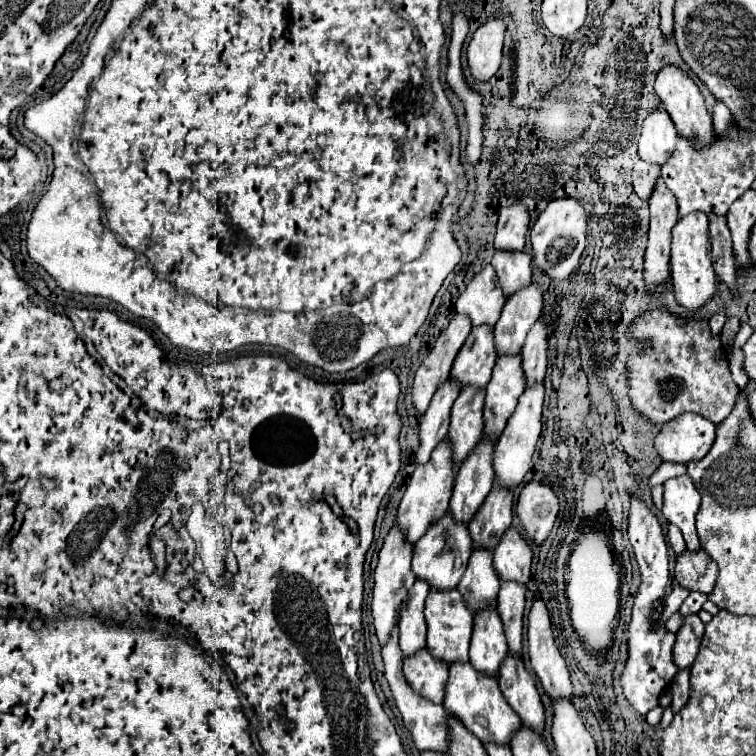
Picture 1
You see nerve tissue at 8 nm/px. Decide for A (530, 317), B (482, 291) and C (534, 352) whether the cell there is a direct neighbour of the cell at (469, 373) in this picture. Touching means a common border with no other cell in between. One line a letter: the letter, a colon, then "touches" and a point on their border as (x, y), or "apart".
A: touches (494, 344)
B: touches (483, 324)
C: apart

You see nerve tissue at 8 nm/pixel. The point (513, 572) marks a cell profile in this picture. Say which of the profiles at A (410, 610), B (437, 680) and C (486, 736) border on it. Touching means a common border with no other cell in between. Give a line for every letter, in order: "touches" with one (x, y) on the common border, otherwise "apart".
A: apart
B: apart
C: apart

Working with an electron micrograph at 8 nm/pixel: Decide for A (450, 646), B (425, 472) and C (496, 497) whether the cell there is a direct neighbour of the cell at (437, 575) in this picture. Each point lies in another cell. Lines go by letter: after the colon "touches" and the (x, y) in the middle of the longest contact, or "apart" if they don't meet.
A: touches (443, 591)
B: touches (428, 529)
C: touches (470, 538)

